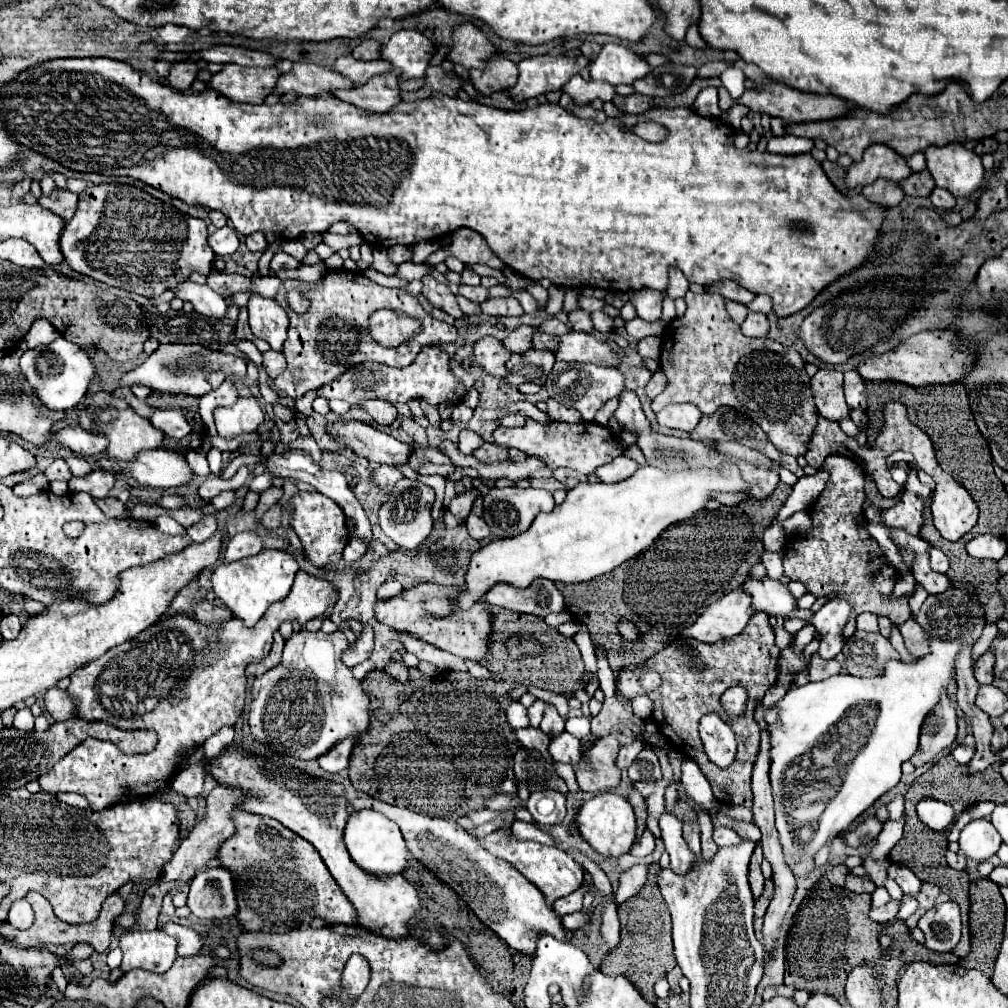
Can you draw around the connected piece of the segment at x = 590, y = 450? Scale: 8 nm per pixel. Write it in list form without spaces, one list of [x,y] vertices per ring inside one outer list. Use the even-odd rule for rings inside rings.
[[[529,419],[523,427],[499,427],[495,433],[495,443],[497,445],[505,445],[505,447],[517,447],[521,451],[525,451],[527,455],[535,455],[539,459],[545,461],[545,465],[549,469],[559,469],[559,467],[567,467],[567,469],[575,469],[579,473],[591,475],[595,473],[597,467],[605,465],[607,461],[613,461],[613,457],[621,455],[623,449],[617,445],[617,437],[601,425],[595,423],[563,423],[563,421],[551,421],[547,425],[541,425],[533,419]]]

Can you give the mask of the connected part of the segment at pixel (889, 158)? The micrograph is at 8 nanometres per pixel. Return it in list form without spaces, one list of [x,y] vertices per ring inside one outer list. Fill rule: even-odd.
[[[875,143],[871,147],[865,149],[863,159],[859,163],[853,163],[847,171],[847,187],[855,189],[855,187],[865,187],[875,183],[879,177],[889,179],[889,181],[903,181],[905,177],[909,177],[913,171],[911,167],[905,163],[905,157],[901,157],[899,153],[895,153],[893,149],[889,149],[887,145]]]

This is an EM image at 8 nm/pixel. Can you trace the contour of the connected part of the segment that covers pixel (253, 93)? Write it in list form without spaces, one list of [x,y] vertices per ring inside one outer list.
[[[229,63],[213,75],[209,87],[233,101],[259,105],[273,93],[279,75],[277,67],[239,67]]]

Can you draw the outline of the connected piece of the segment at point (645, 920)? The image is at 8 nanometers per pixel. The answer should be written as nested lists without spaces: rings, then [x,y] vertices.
[[[657,863],[649,865],[649,881],[645,883],[645,887],[635,897],[627,899],[617,907],[621,921],[621,941],[613,951],[609,951],[603,957],[599,967],[601,973],[605,975],[625,975],[649,1003],[655,1003],[657,999],[653,993],[653,985],[659,979],[667,977],[667,973],[677,965],[671,941],[671,915],[659,893],[655,879],[651,879],[655,877],[657,871],[659,871]]]

